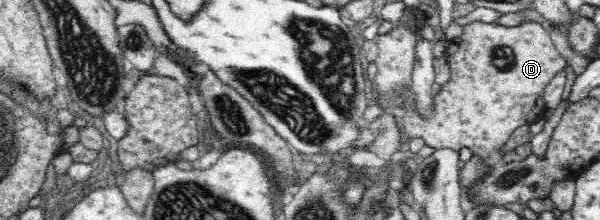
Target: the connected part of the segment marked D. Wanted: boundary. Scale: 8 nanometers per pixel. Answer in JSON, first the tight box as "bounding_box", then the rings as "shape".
{"bounding_box":[400,19,566,165],"shape":[[[526,19],[526,21],[522,21],[520,25],[516,25],[515,27],[508,27],[498,23],[486,23],[480,20],[476,20],[465,25],[463,30],[464,33],[461,37],[456,37],[455,39],[447,42],[447,49],[445,50],[445,53],[447,62],[449,63],[450,78],[446,84],[442,85],[440,91],[438,91],[436,93],[436,97],[434,97],[434,116],[430,120],[422,120],[422,118],[420,118],[420,116],[414,112],[413,93],[411,93],[411,90],[408,89],[409,103],[405,106],[404,109],[404,112],[406,113],[400,114],[400,117],[402,117],[402,131],[405,133],[405,135],[410,137],[410,139],[415,137],[424,138],[425,145],[435,149],[454,148],[459,151],[463,147],[467,147],[470,149],[470,151],[472,151],[473,154],[480,154],[484,156],[488,162],[498,165],[502,155],[504,155],[504,153],[499,153],[499,147],[509,139],[511,133],[522,125],[530,125],[537,119],[542,118],[542,115],[544,115],[547,110],[545,102],[542,100],[542,95],[544,95],[544,88],[550,83],[557,73],[564,70],[566,64],[562,55],[554,46],[554,43],[552,43],[552,39],[550,39],[546,33],[544,25],[536,23],[536,21],[528,21],[528,19]]]}

